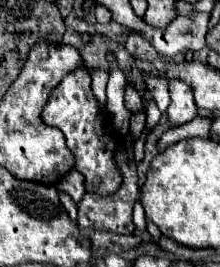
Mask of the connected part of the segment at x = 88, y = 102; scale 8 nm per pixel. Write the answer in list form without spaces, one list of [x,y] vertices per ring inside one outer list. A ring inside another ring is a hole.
[[[78,69],[70,73],[50,95],[42,121],[50,127],[56,127],[64,133],[66,145],[76,155],[76,169],[86,177],[86,189],[98,191],[98,193],[114,193],[120,187],[120,173],[114,163],[114,151],[118,149],[118,141],[110,141],[112,137],[106,135],[102,127],[98,127],[102,115],[98,109],[98,103],[94,99],[94,93],[90,89],[90,73],[86,69]],[[108,139],[108,141],[106,141]]]

